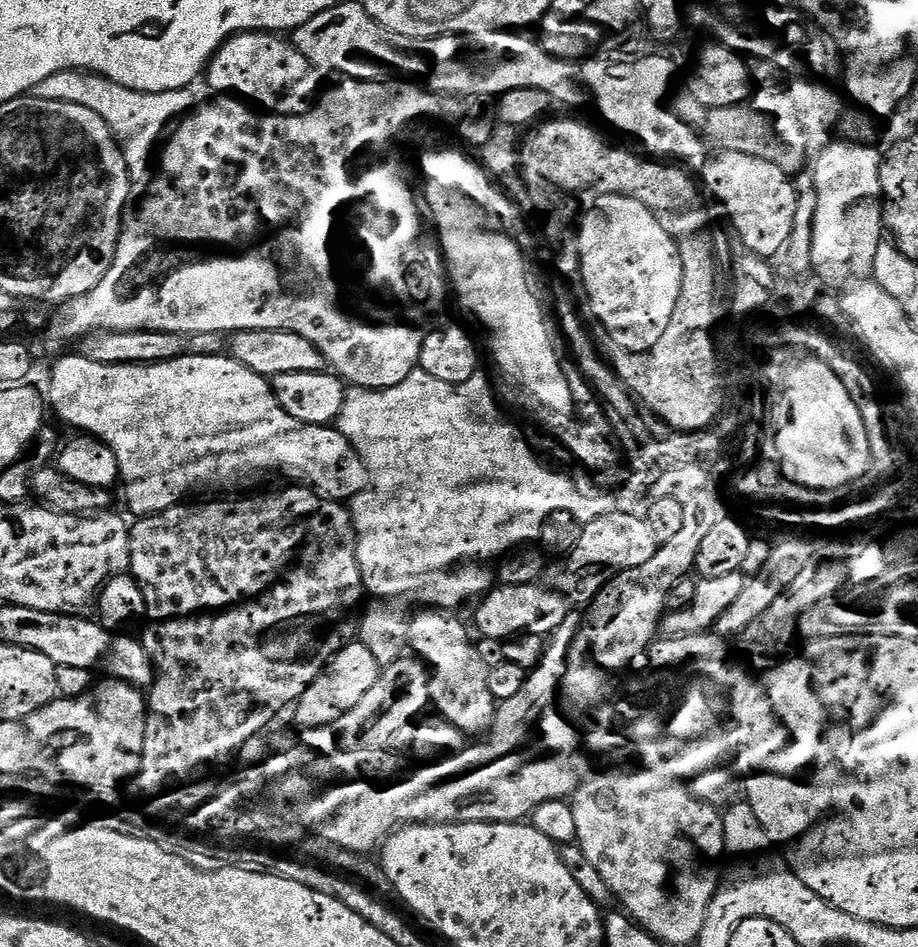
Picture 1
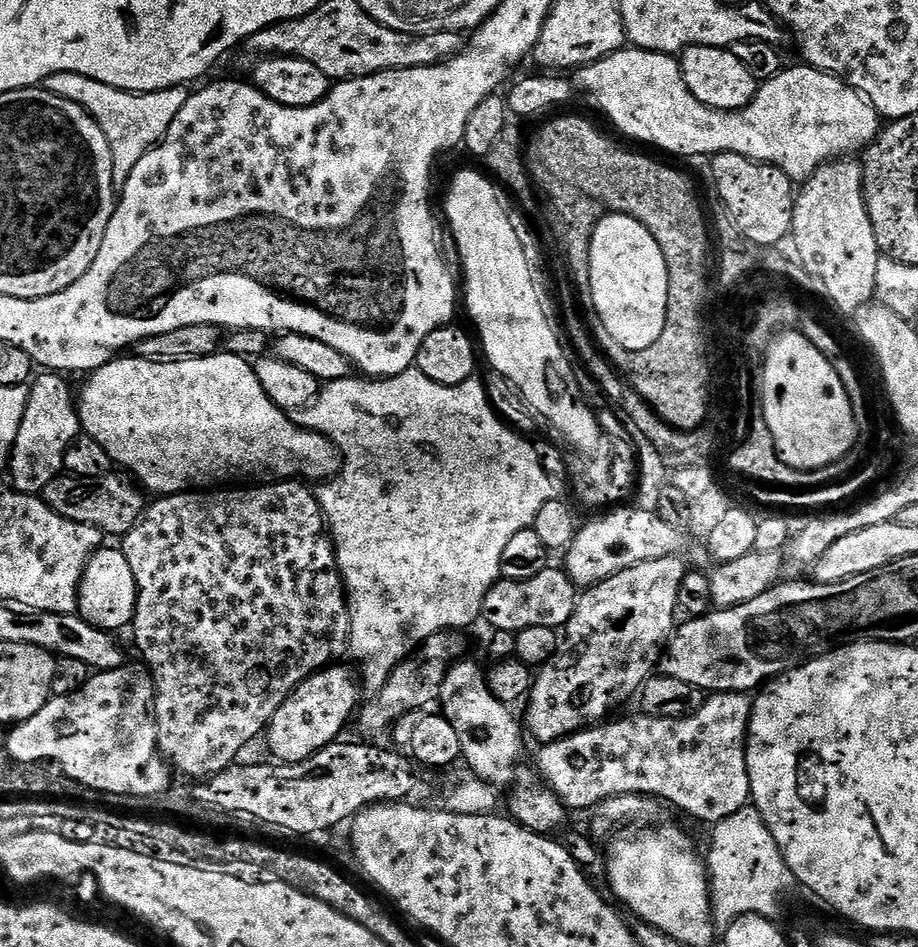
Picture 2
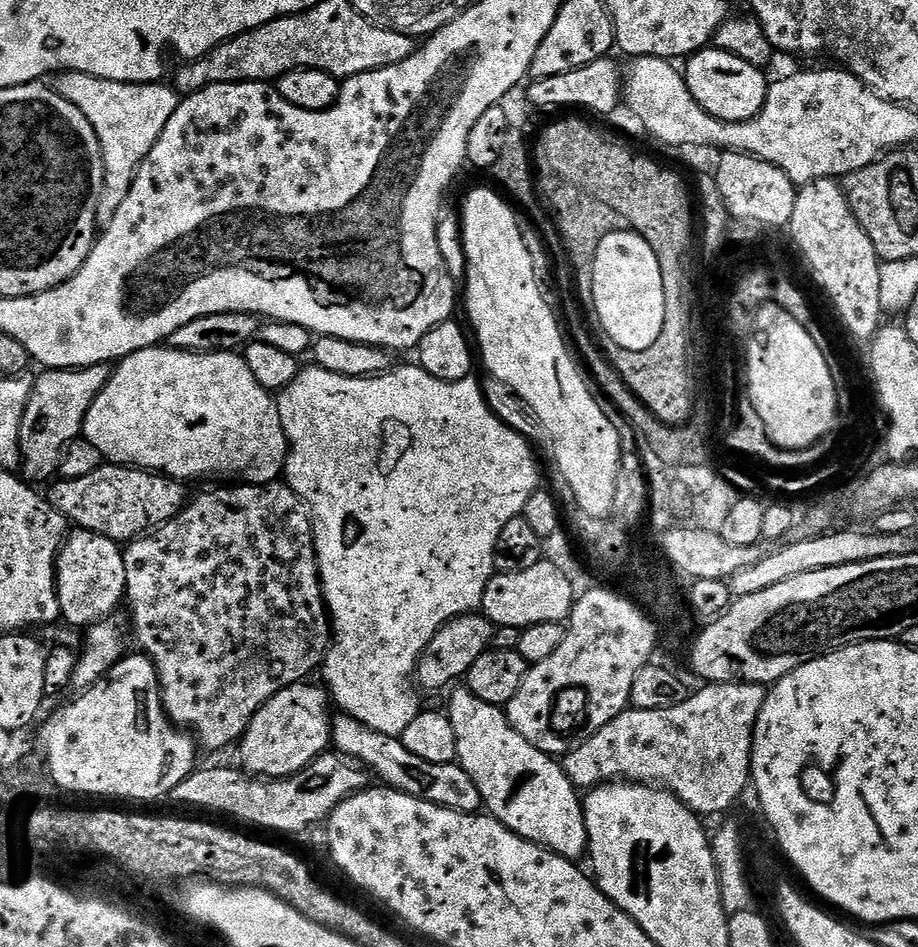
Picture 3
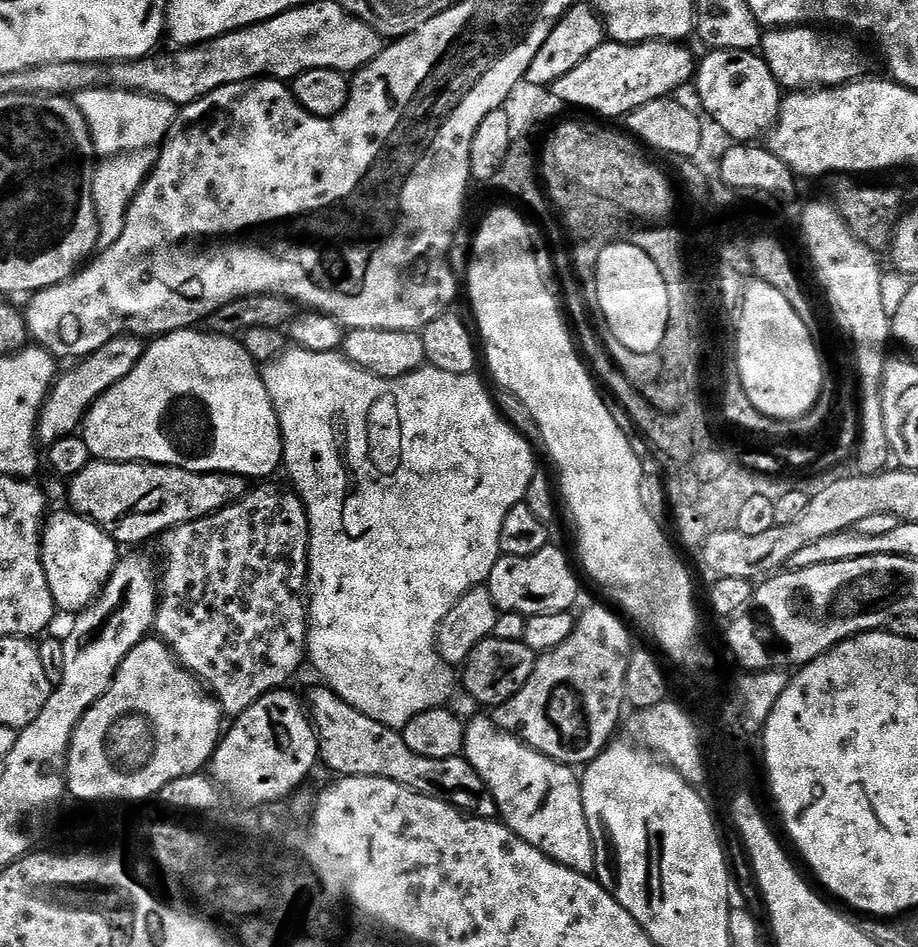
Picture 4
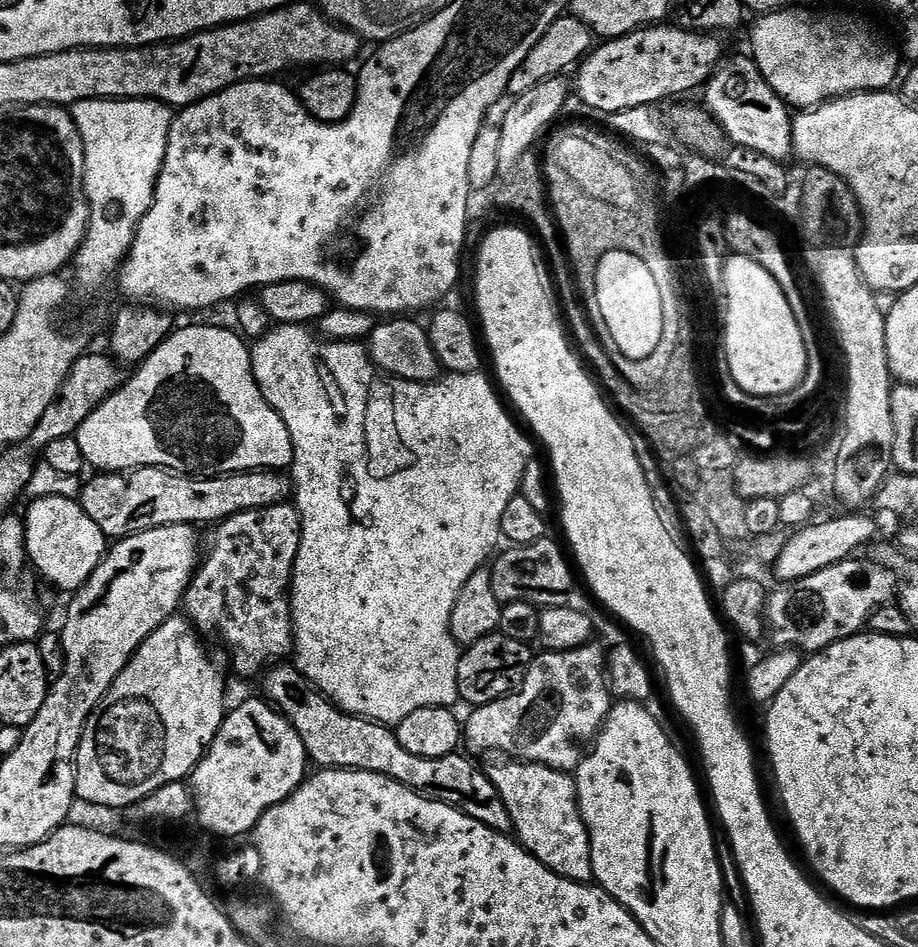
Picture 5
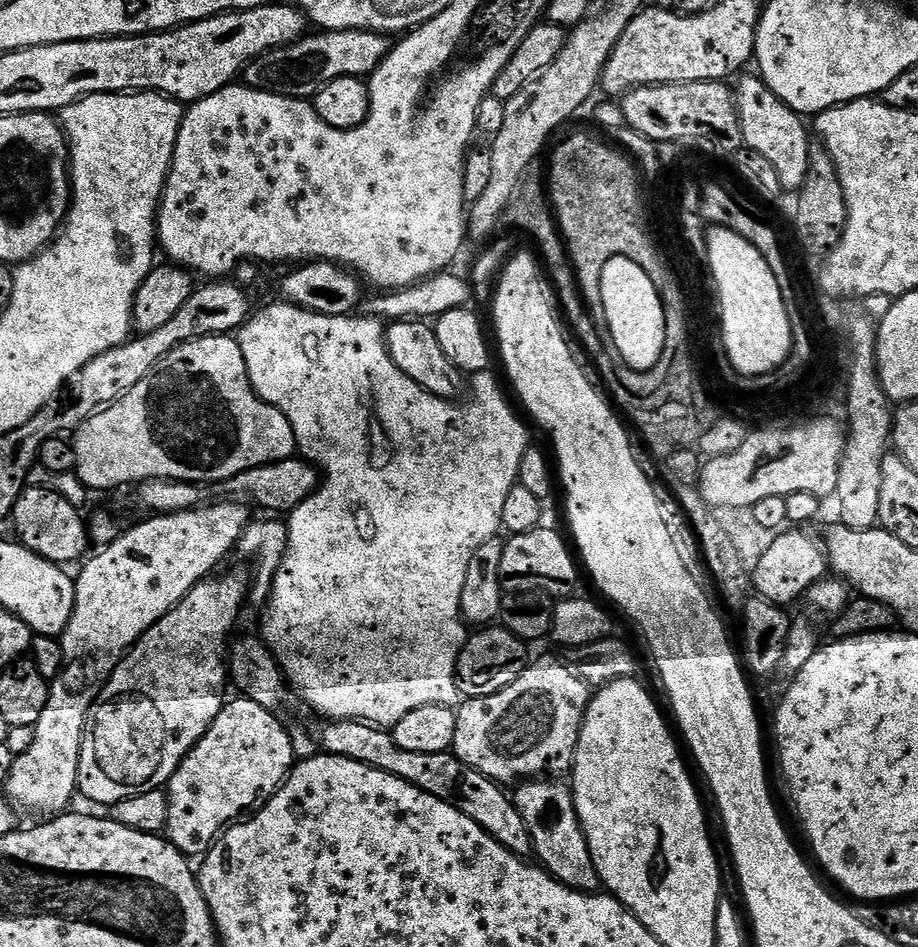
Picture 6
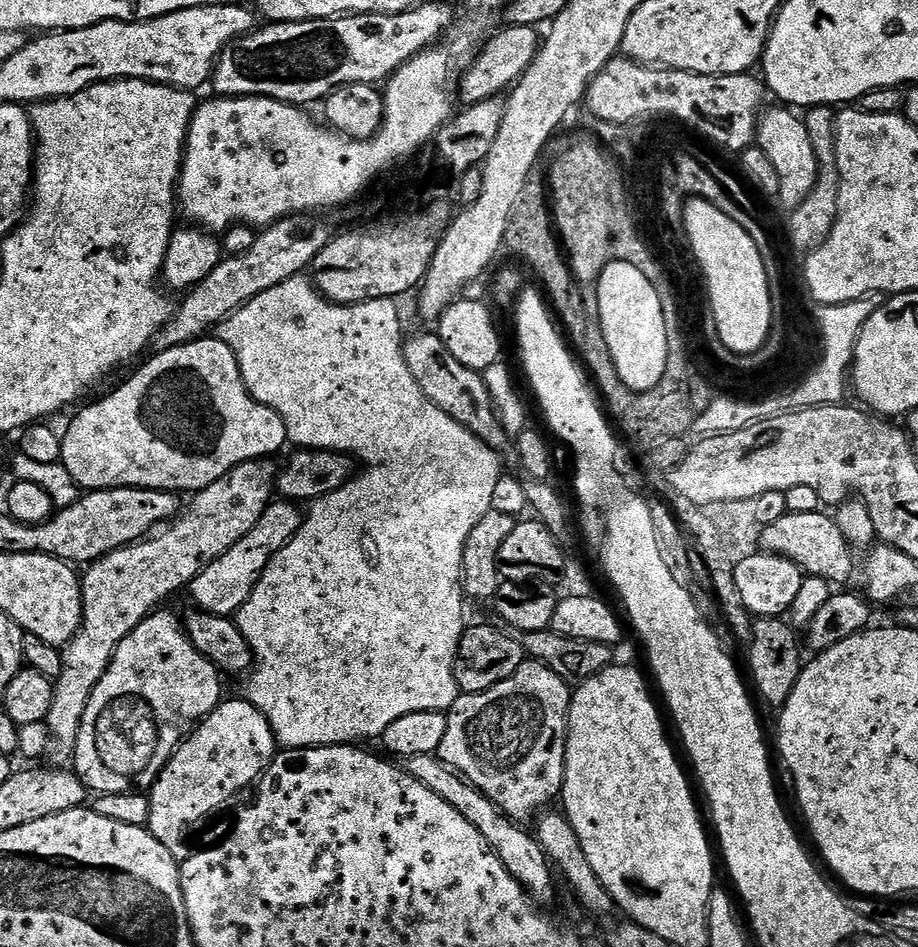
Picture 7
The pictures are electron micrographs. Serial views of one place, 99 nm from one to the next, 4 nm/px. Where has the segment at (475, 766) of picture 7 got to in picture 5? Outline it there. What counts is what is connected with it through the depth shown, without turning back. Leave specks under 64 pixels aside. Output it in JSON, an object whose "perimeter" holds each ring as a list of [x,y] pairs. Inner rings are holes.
{"perimeter":[[[583,644],[578,650],[569,652],[541,651],[533,659],[523,684],[516,691],[503,696],[501,700],[473,707],[469,711],[472,713],[468,720],[466,716],[462,724],[463,743],[469,744],[476,752],[504,752],[500,754],[514,760],[544,764],[560,772],[575,773],[585,751],[584,740],[595,741],[614,703],[610,680],[606,675],[606,652],[598,644]]]}

